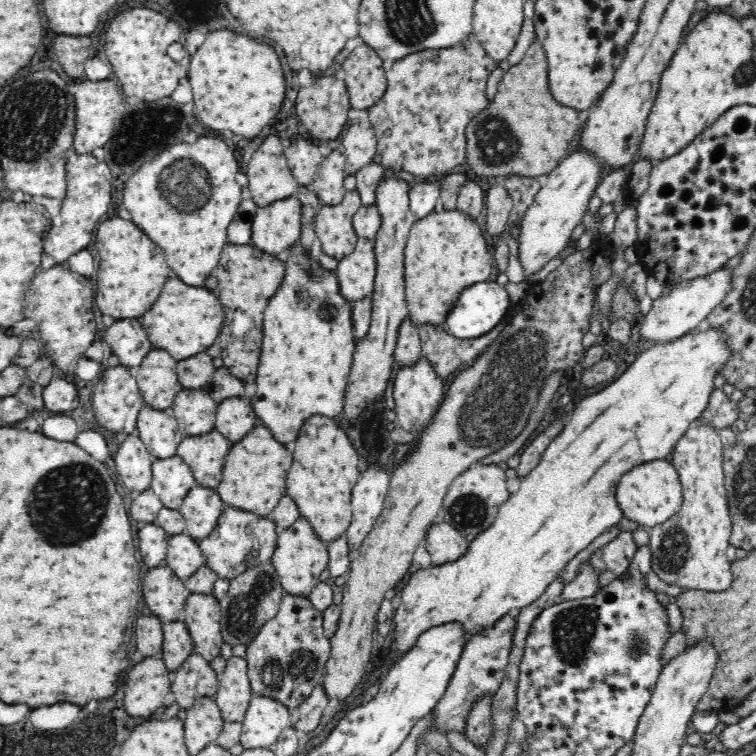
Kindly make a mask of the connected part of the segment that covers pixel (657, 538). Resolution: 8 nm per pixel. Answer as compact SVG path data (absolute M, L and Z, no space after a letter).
M697 423L688 430L672 452L672 465L680 477L683 504L680 511L667 522L649 530L652 571L669 585L678 585L685 590L704 590L719 593L728 590L733 582L731 562L726 551L733 530L728 507L728 491L724 488L724 469L722 464L724 446L720 441L719 429L708 423Z

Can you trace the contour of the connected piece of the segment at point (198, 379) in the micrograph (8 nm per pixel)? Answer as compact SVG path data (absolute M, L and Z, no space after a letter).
M208 354L192 356L184 362L176 362L177 380L184 389L202 389L212 380L216 369Z

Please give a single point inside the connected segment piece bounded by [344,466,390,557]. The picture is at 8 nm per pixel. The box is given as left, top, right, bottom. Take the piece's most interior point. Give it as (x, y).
(368, 499)

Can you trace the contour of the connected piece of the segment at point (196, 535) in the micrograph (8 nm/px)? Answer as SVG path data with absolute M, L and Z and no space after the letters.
M192 487L178 509L186 523L186 534L196 542L207 538L215 530L225 506L215 489Z

